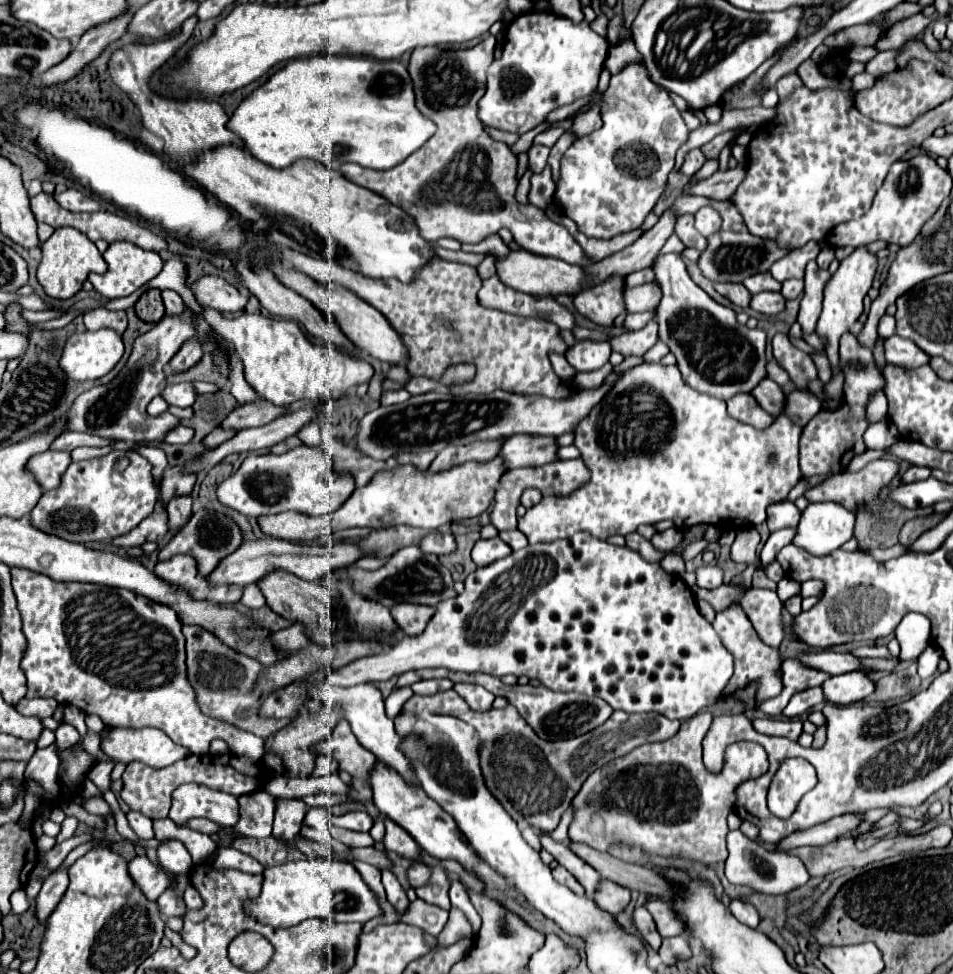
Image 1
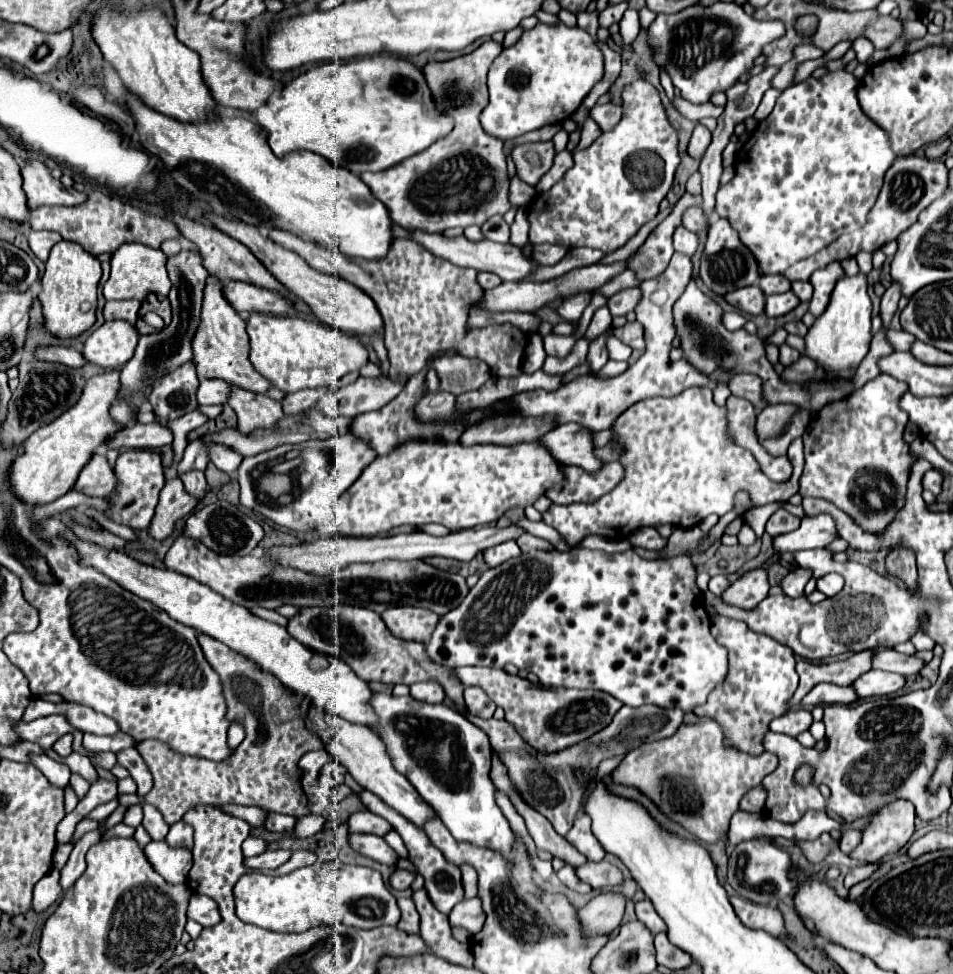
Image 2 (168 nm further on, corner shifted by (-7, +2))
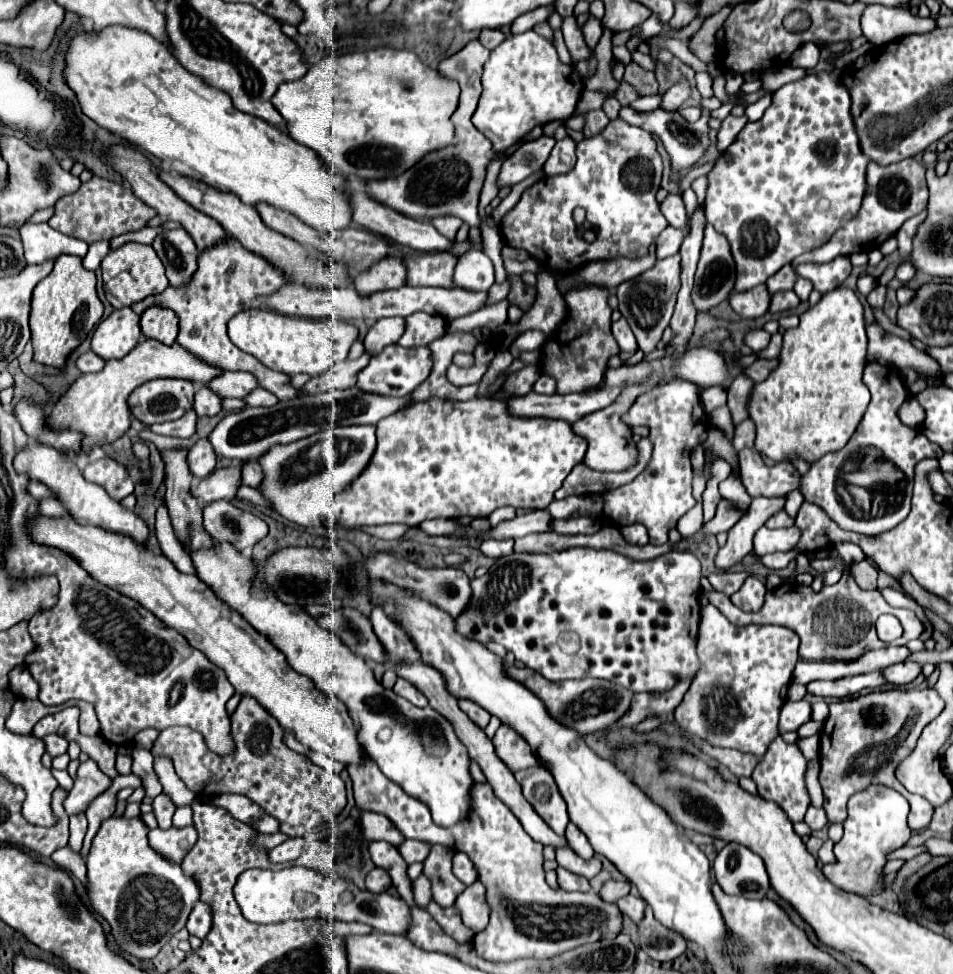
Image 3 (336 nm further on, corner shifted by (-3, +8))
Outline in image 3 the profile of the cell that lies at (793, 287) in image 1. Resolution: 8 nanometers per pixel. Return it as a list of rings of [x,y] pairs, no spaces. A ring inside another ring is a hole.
[[[797,278],[797,284],[795,284],[793,290],[795,290],[795,294],[797,294],[801,300],[807,300],[809,294],[811,294],[811,290],[813,290],[813,284],[811,284],[811,280]]]

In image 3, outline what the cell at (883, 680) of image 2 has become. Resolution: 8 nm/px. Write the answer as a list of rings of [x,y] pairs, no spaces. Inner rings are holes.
[[[901,662],[901,664],[893,664],[893,666],[885,668],[883,674],[889,680],[889,684],[905,686],[905,684],[913,682],[921,674],[921,666],[913,664],[913,662]]]

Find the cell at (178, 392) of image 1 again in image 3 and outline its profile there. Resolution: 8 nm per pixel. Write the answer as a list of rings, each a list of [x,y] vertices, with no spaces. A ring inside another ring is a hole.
[[[223,372],[207,386],[223,398],[243,398],[247,396],[247,392],[253,392],[259,384],[251,372]]]

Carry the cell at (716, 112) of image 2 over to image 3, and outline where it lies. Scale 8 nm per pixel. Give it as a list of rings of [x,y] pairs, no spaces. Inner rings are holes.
[[[657,94],[657,96],[643,96],[643,98],[637,98],[637,100],[633,100],[629,106],[631,106],[633,110],[645,112],[645,110],[655,110],[655,108],[659,108],[659,102],[661,102],[661,96]]]

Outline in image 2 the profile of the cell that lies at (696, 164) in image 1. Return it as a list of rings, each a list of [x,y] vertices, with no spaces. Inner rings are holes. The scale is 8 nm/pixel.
[[[697,124],[693,130],[693,136],[691,136],[691,142],[689,142],[689,156],[695,160],[703,160],[703,154],[707,150],[709,142],[711,142],[711,132],[705,126]]]

